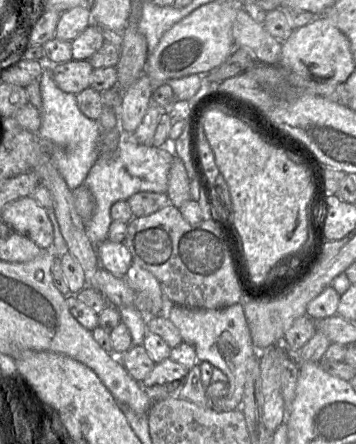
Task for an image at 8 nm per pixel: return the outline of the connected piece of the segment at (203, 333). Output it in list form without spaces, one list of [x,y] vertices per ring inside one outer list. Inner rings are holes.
[[[243,303],[219,309],[167,305],[166,316],[179,330],[183,342],[194,348],[197,358],[196,364],[207,361],[212,367],[218,368],[226,375],[228,392],[224,397],[210,398],[213,403],[224,407],[224,411],[241,408],[246,375],[249,370],[249,359],[255,357],[256,354],[244,315]]]

